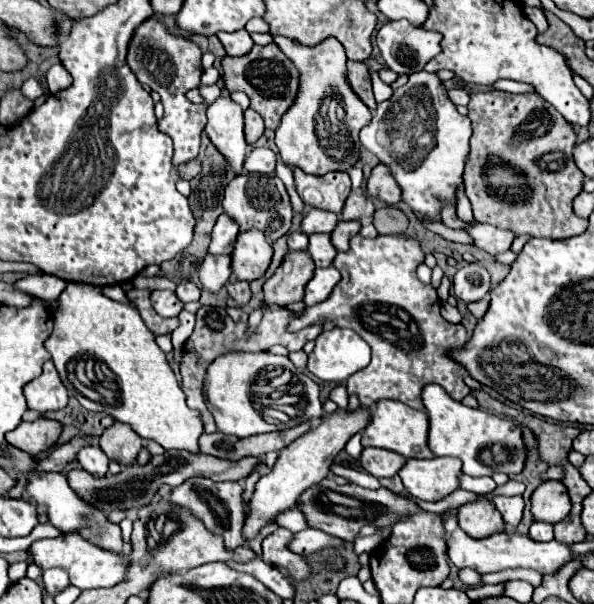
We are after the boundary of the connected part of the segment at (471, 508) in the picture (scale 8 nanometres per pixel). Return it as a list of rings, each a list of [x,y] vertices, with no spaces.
[[[477,498],[475,502],[467,502],[457,510],[459,528],[465,530],[471,538],[487,538],[505,528],[501,514],[493,508],[493,502],[487,498]]]

